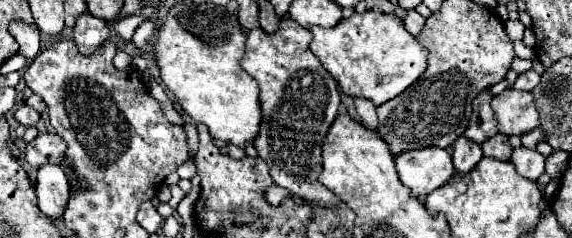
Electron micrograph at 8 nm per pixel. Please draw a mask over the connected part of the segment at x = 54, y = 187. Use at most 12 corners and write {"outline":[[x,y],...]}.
{"outline":[[55,163],[41,165],[35,189],[41,211],[59,219],[69,183]]}

